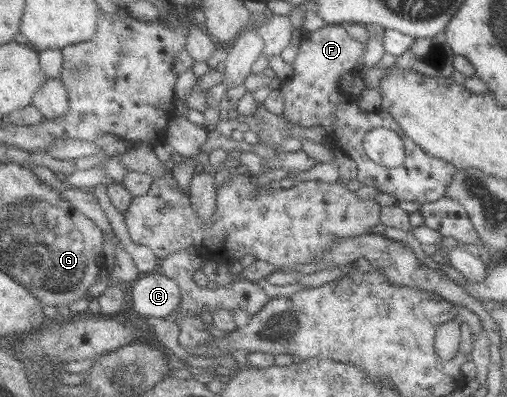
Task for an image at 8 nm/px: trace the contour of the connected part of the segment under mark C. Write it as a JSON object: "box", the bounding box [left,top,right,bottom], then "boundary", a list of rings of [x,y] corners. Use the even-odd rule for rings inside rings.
{"box":[132,271,182,317],"boundary":[[[160,271],[142,275],[132,286],[132,307],[136,313],[150,317],[171,317],[182,302],[180,283]]]}

